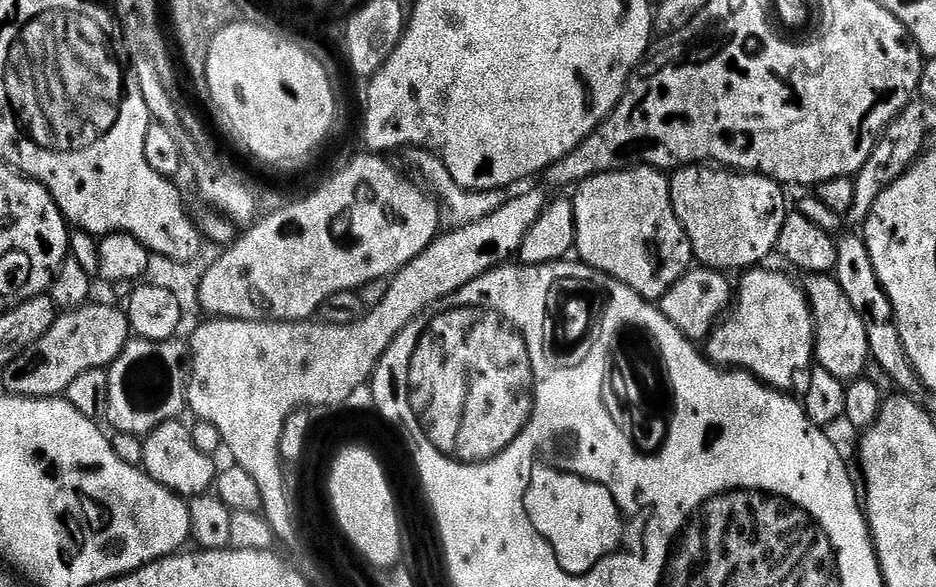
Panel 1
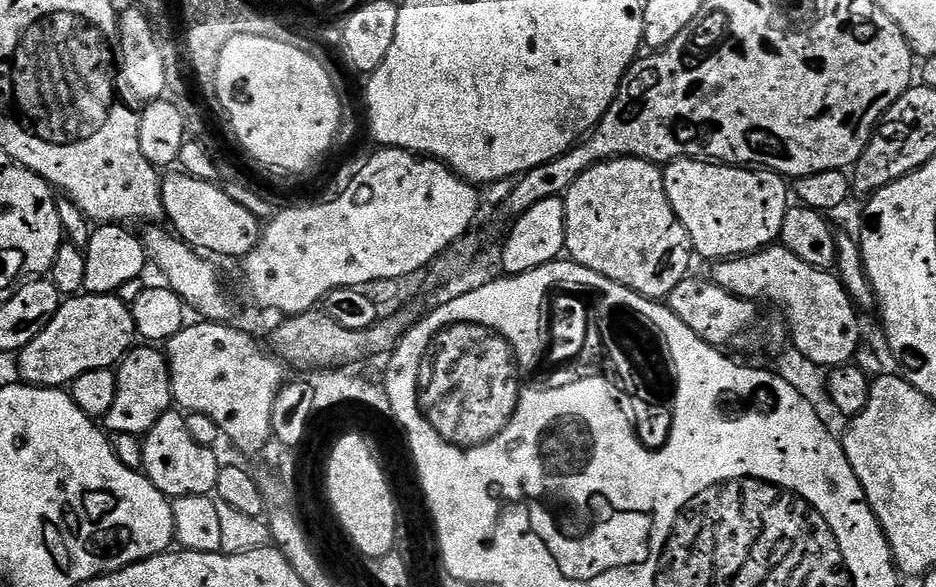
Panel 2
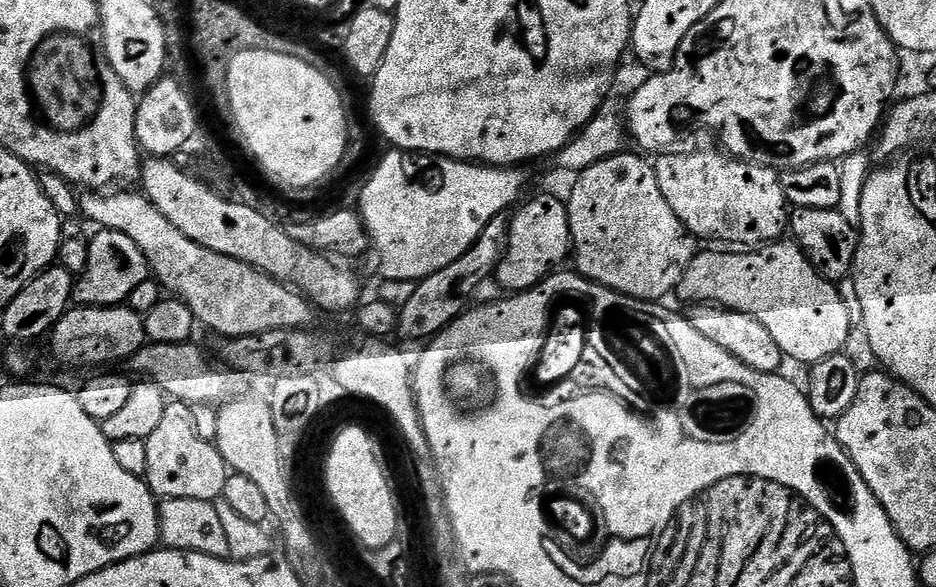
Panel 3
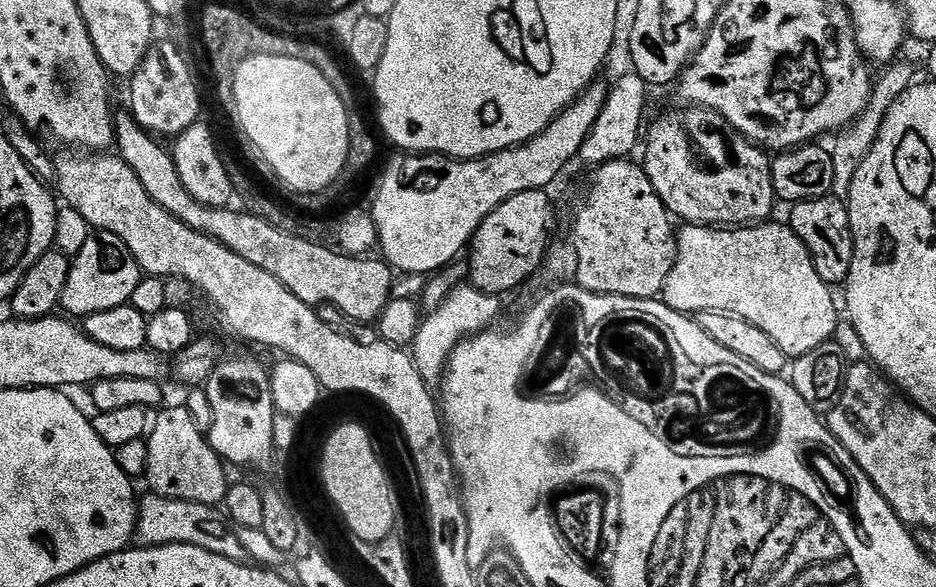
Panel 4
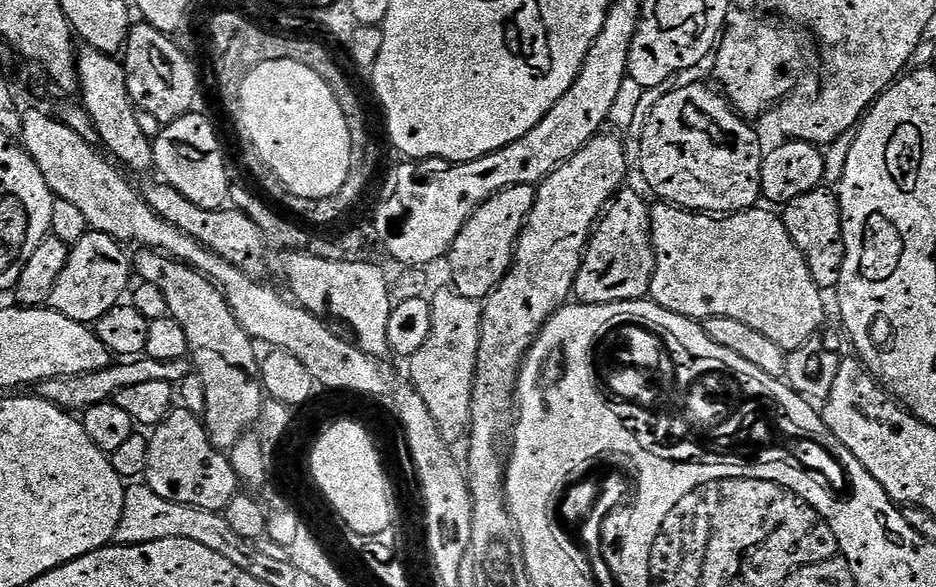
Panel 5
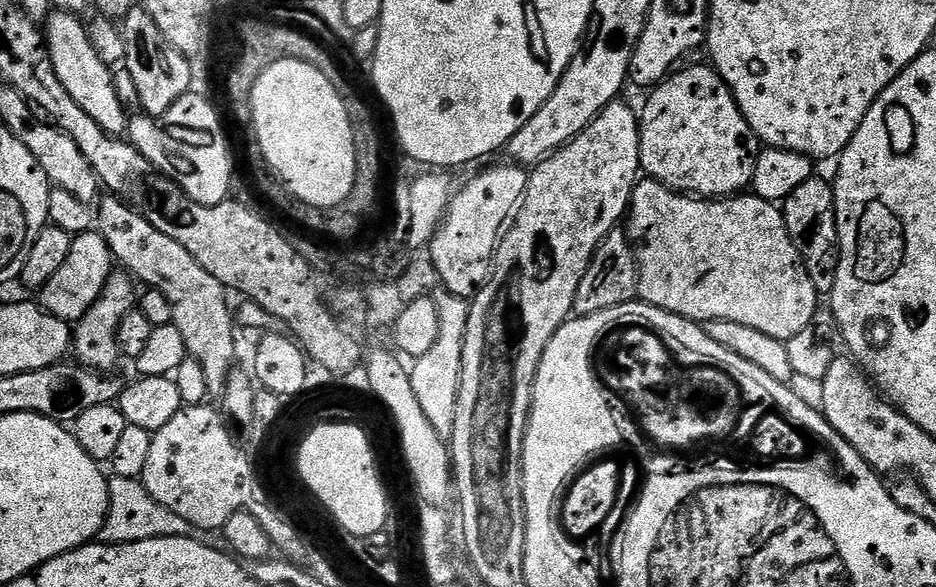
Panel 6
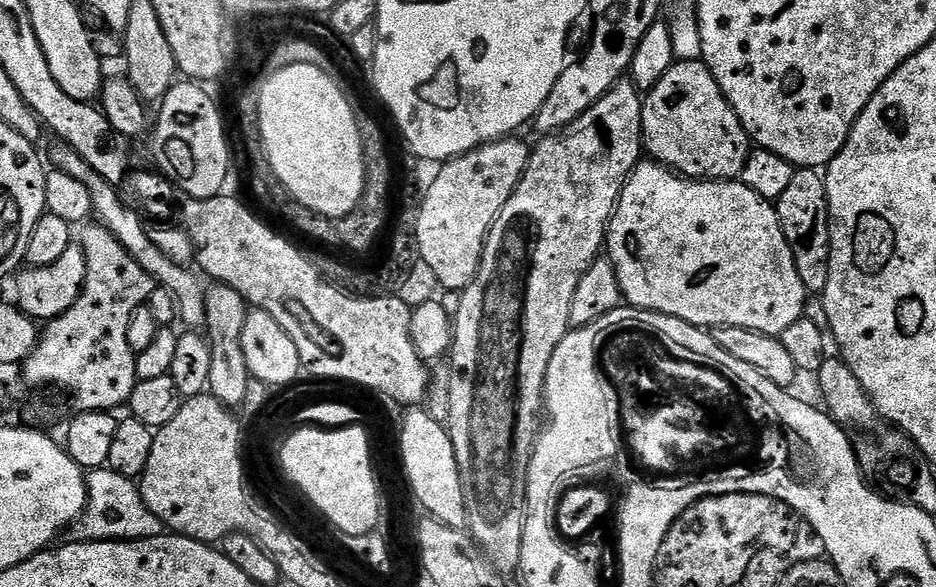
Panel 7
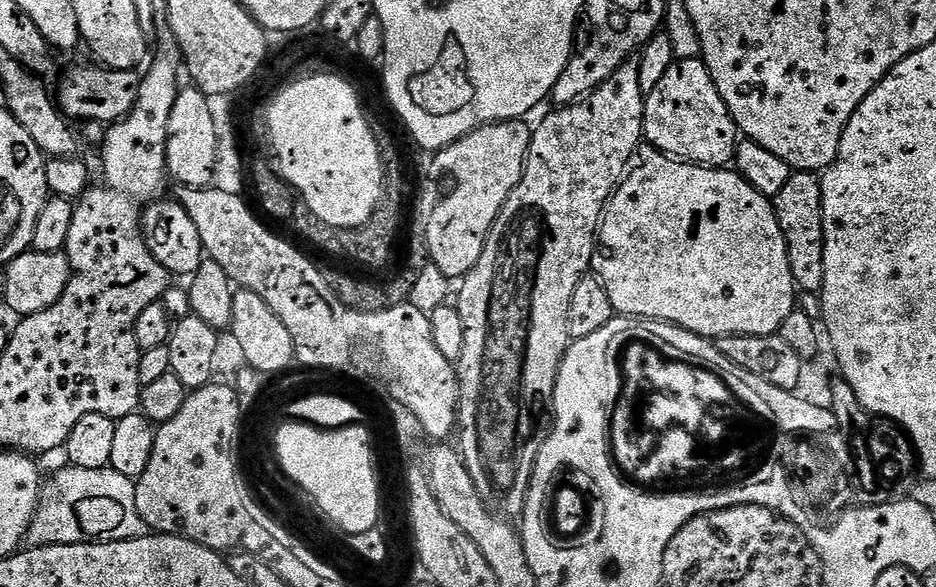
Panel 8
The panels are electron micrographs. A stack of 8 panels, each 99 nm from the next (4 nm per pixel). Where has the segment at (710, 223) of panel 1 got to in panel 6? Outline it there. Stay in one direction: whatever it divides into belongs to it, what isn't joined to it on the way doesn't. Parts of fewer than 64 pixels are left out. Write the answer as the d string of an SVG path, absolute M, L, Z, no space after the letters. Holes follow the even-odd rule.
M707 63L704 64L696 64L693 68L681 67L679 70L673 71L671 75L661 80L655 88L647 93L648 101L645 102L644 109L641 107L638 112L640 121L640 167L651 179L666 185L667 188L674 188L677 192L691 194L697 198L727 198L743 193L751 185L754 178L754 166L762 145L754 134L754 130L750 130L744 115L738 110L732 91L725 86L723 78L716 73L715 68Z

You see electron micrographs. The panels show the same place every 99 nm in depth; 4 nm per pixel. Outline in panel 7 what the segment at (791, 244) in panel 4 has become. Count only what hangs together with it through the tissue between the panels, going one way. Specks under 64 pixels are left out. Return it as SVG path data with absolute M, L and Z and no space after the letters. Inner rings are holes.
M651 158L641 159L634 171L628 176L628 181L624 184L624 189L620 195L620 200L616 203L616 212L612 215L612 220L608 224L608 234L606 237L606 256L612 261L614 270L618 274L618 286L620 287L620 294L625 305L639 308L641 312L657 312L658 314L666 314L678 318L682 322L692 324L696 328L711 330L714 328L721 328L722 326L742 326L742 330L754 330L762 334L770 334L771 336L779 336L786 330L786 326L791 326L792 323L798 322L801 316L805 315L806 308L804 308L804 299L806 293L802 286L802 278L798 278L798 266L794 266L794 254L790 250L790 242L786 242L786 234L782 230L782 222L776 213L776 205L773 201L762 198L762 194L758 194L754 190L750 190L750 186L746 186L739 179L735 180L698 180L695 178L685 178L678 172L673 172L671 168L664 164L659 164L657 160Z

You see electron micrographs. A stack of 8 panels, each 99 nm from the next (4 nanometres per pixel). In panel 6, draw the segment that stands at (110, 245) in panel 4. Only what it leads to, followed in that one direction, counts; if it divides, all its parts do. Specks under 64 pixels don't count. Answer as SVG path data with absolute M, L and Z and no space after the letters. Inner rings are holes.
M99 230L83 232L81 236L73 239L70 254L54 273L54 278L50 278L50 282L46 282L46 286L39 289L38 303L54 318L69 322L78 321L88 313L90 306L94 306L94 302L98 302L106 282L113 274L114 261L106 238L102 238Z

